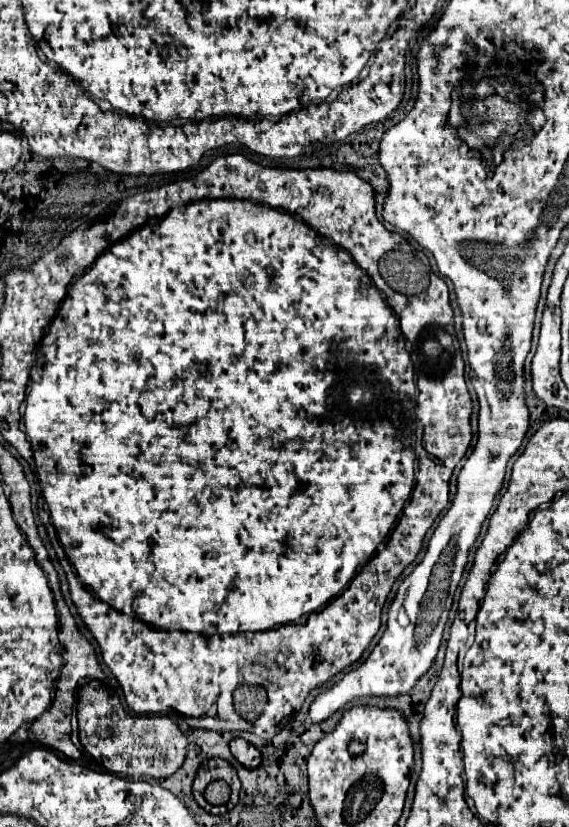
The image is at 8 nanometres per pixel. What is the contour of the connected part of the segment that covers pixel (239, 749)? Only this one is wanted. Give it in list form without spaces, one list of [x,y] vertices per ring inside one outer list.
[[[233,739],[233,741],[231,741],[231,753],[233,753],[233,757],[235,757],[245,769],[259,767],[259,763],[261,763],[261,753],[259,753],[251,743],[247,743],[245,739]]]

